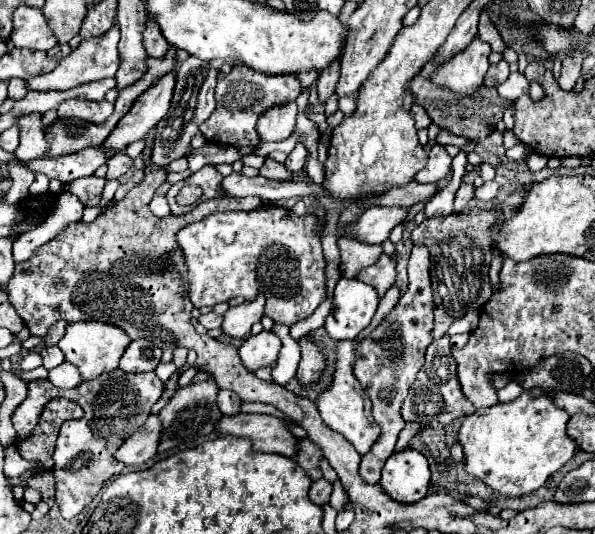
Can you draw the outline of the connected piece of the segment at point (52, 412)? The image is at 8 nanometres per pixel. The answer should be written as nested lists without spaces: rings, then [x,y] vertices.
[[[54,398],[44,406],[42,418],[28,440],[18,444],[18,452],[24,460],[38,460],[42,470],[52,468],[52,452],[56,446],[60,426],[70,418],[80,418],[82,408],[66,398]]]

